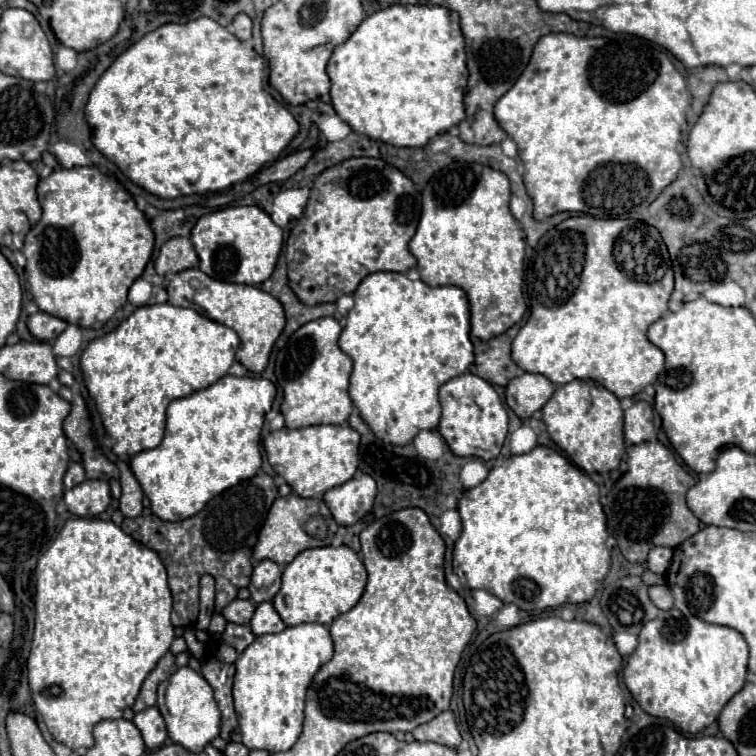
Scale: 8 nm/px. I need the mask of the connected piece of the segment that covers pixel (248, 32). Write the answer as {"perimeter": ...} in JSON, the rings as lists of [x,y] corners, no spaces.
{"perimeter":[[[236,14],[236,18],[232,20],[232,28],[234,28],[236,38],[240,38],[240,40],[252,38],[252,20],[248,14]]]}

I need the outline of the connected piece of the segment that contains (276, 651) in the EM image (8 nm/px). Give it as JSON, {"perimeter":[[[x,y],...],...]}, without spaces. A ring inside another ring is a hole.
{"perimeter":[[[306,622],[278,634],[258,636],[236,660],[234,708],[242,744],[250,750],[284,752],[302,732],[304,698],[314,674],[332,658],[334,642],[326,626]]]}

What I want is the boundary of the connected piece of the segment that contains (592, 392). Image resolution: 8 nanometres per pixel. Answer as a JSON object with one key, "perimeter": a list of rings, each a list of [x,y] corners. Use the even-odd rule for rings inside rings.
{"perimeter":[[[572,380],[570,384],[558,386],[556,392],[552,394],[552,398],[542,408],[542,420],[546,424],[550,438],[556,442],[556,446],[560,450],[564,450],[564,454],[584,472],[588,472],[588,474],[590,472],[610,472],[620,466],[622,456],[624,456],[624,432],[622,432],[624,412],[620,408],[618,398],[604,386],[600,386],[592,380]]]}

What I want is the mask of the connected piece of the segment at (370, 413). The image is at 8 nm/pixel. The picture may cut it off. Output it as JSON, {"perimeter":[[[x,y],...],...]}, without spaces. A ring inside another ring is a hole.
{"perimeter":[[[398,272],[368,274],[352,296],[354,308],[346,316],[346,326],[338,342],[340,350],[346,352],[354,362],[350,376],[350,398],[376,438],[388,444],[406,446],[420,430],[434,430],[438,426],[442,414],[438,388],[450,378],[468,372],[474,360],[468,296],[458,286],[432,288],[422,280],[412,282]]]}

